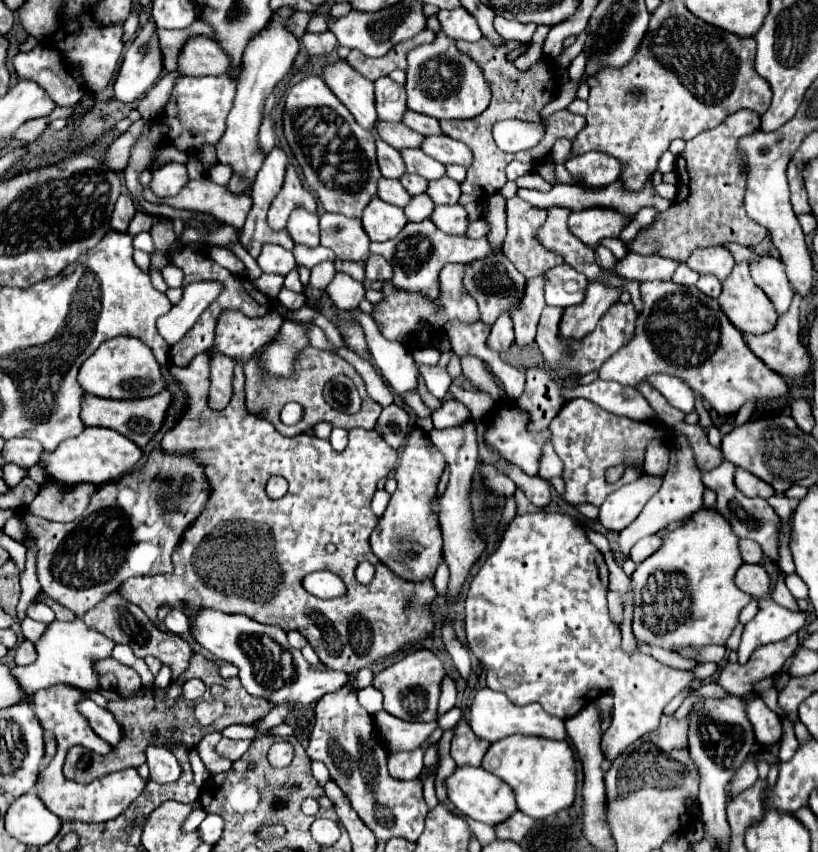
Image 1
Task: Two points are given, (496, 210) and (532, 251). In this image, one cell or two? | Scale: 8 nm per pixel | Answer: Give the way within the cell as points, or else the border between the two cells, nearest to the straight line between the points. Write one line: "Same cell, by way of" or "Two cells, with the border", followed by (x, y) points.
Two cells, with the border (501, 251), (503, 242), (505, 240), (505, 237), (507, 236), (507, 199)

